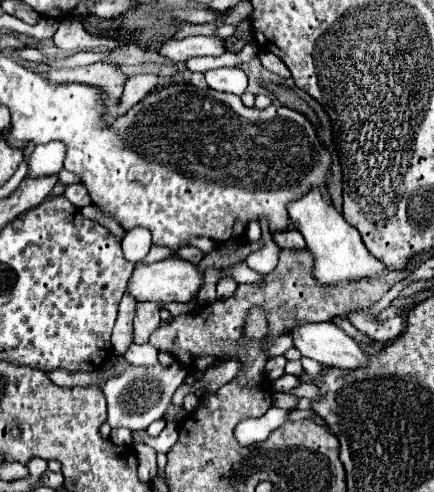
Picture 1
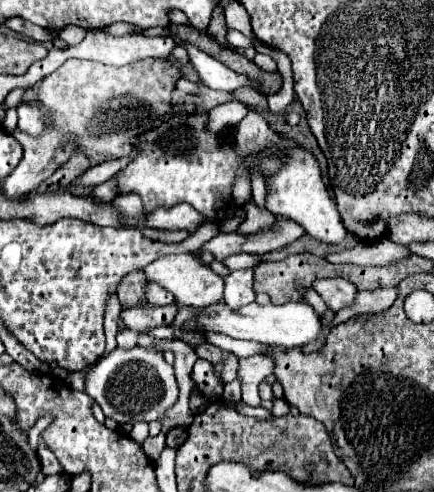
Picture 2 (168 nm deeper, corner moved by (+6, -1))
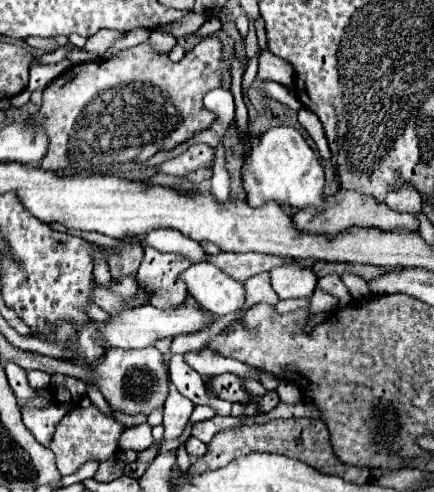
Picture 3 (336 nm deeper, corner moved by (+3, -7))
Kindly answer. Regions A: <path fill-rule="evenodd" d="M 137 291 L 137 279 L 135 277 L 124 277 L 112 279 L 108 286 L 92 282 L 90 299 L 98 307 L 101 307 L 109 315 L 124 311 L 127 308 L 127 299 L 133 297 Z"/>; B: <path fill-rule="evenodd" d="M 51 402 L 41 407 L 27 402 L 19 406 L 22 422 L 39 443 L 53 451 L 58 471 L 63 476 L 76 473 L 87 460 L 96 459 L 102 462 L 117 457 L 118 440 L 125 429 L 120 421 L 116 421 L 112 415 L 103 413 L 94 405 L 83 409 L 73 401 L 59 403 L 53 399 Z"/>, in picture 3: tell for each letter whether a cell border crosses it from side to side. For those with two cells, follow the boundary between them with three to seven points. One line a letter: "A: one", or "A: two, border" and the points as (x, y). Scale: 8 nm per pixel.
A: one
B: two, border (74, 404), (54, 426), (49, 446)

